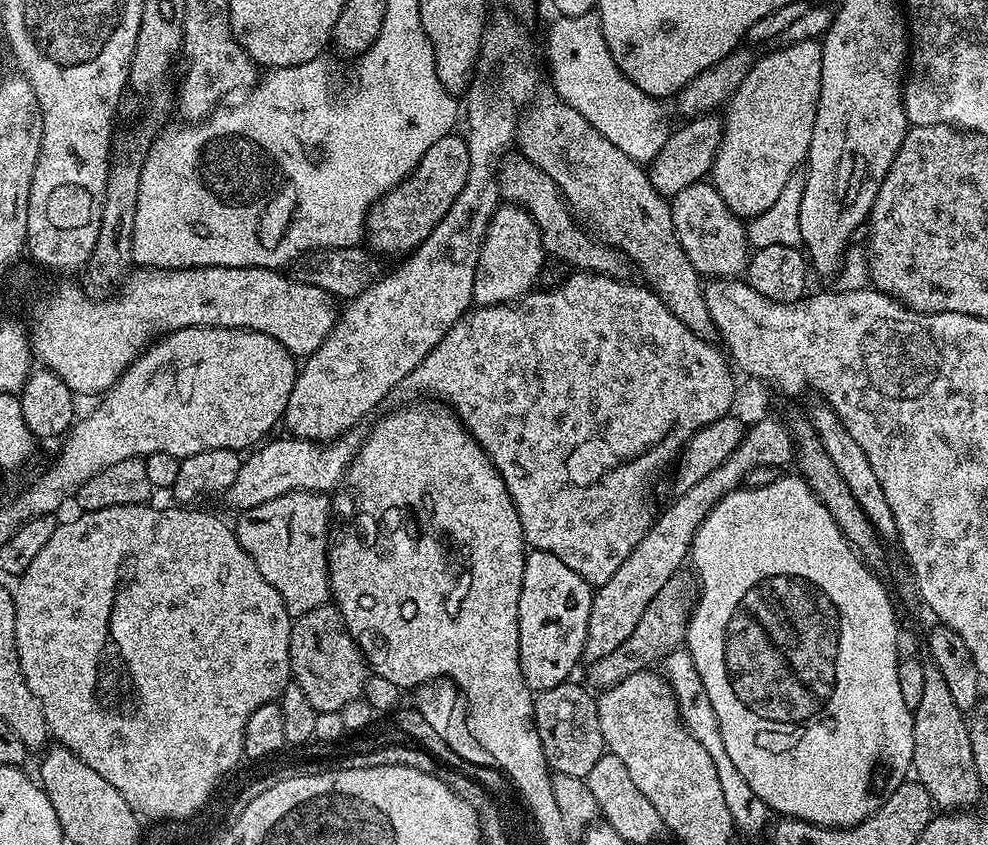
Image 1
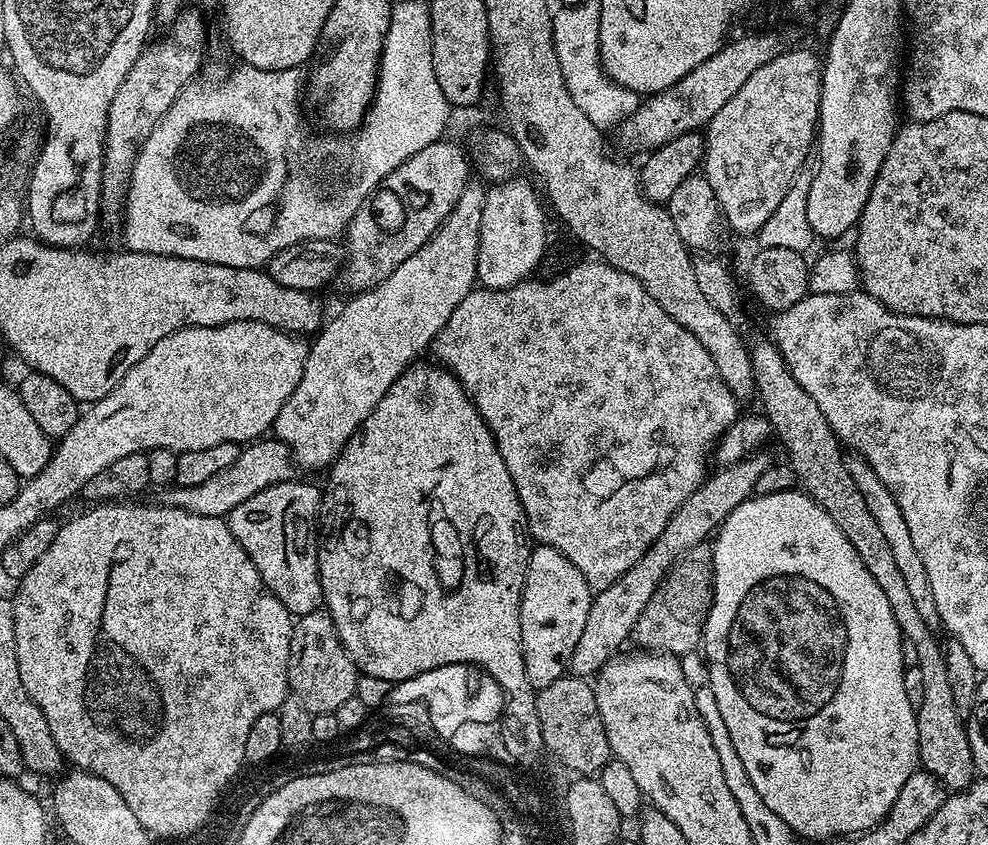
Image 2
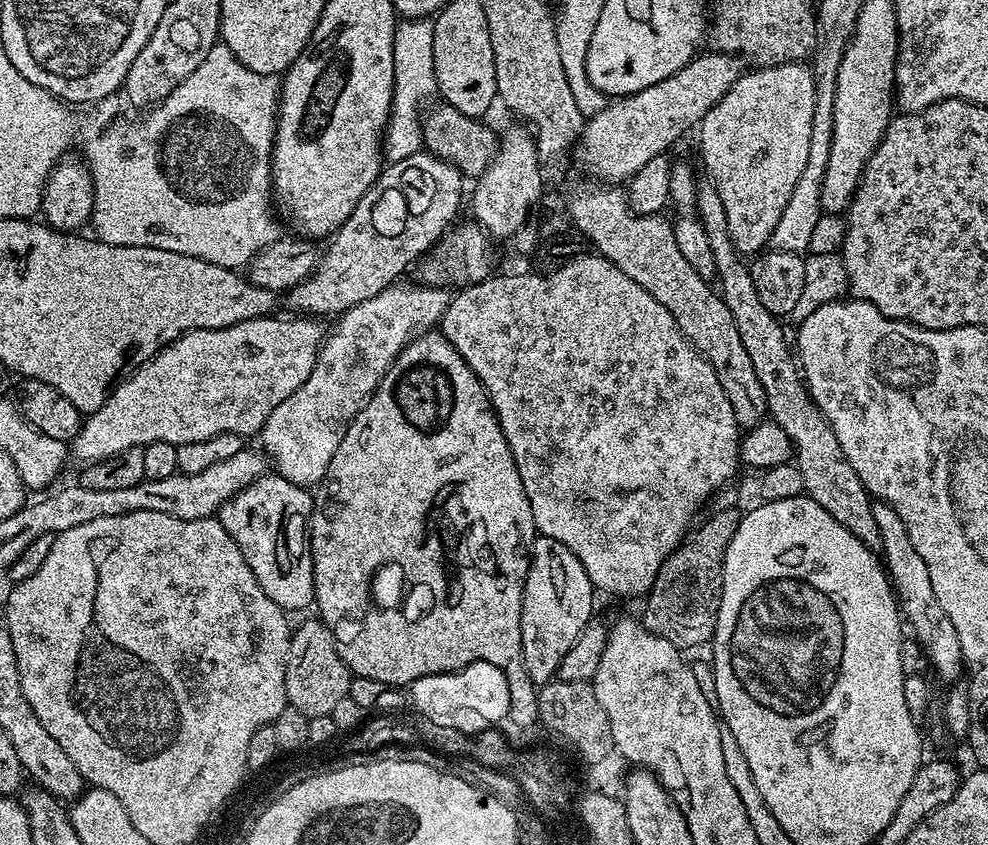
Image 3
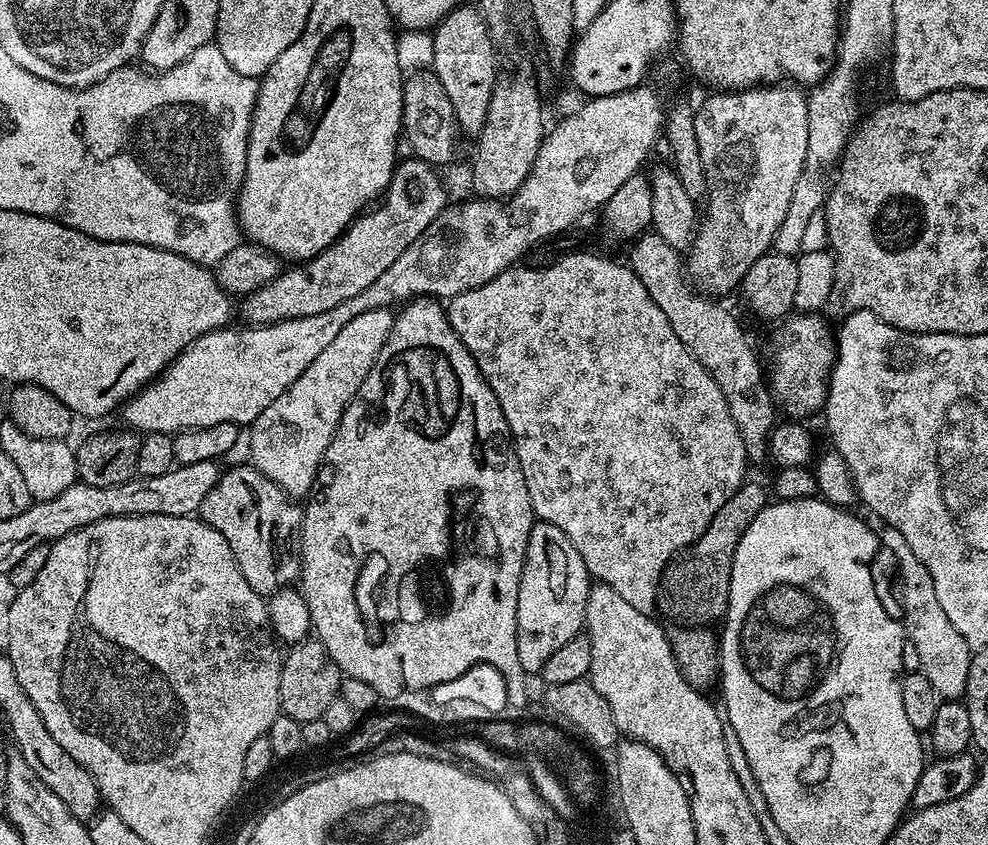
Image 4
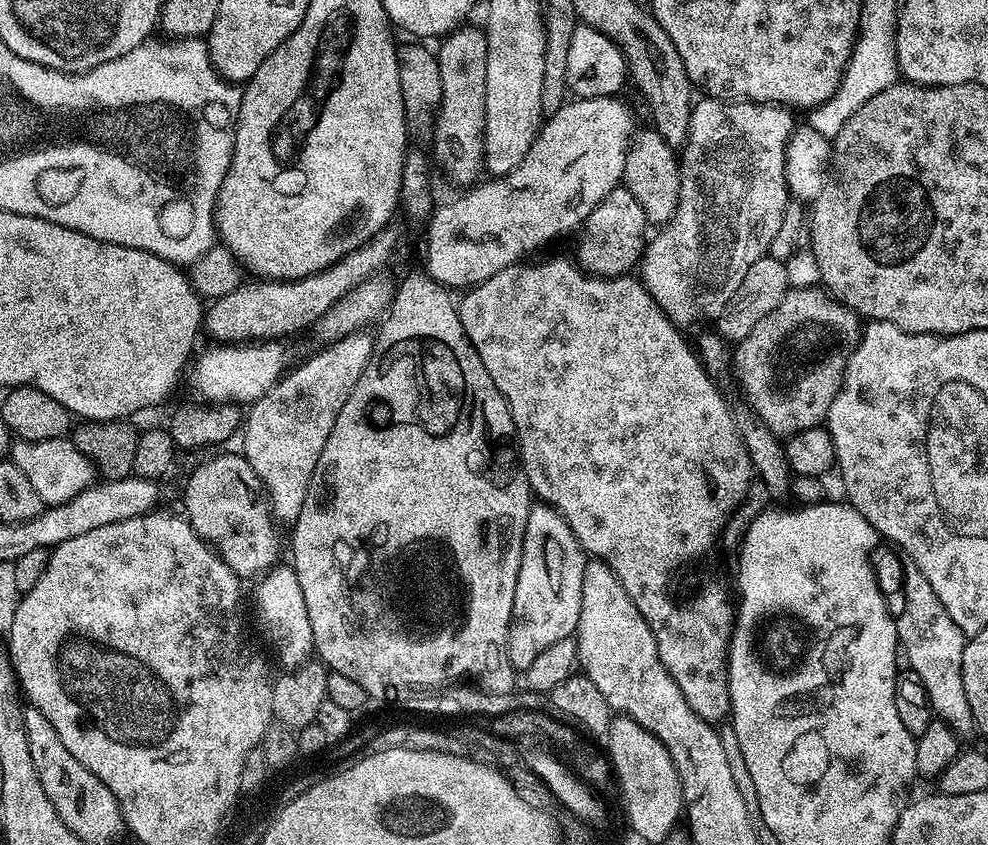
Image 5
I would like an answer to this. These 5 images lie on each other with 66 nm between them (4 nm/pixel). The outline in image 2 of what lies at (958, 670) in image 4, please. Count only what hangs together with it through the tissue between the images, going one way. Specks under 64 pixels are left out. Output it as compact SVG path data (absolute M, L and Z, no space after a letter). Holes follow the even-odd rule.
M852 454L851 457L849 455L845 459L844 465L850 478L854 478L854 486L858 486L858 494L862 494L866 507L870 509L870 514L874 517L874 522L878 522L882 534L886 534L886 542L890 542L894 563L898 565L898 570L902 570L902 578L906 578L906 590L910 590L910 598L914 598L922 622L929 626L939 625L940 615L936 609L934 594L930 590L930 578L926 578L926 566L922 566L922 558L919 556L918 550L914 550L914 541L910 538L909 528L906 527L906 518L902 518L902 510L898 506L894 494L890 494L890 490L886 490L886 486L878 478L878 474L874 474L874 470L864 461L863 456Z

